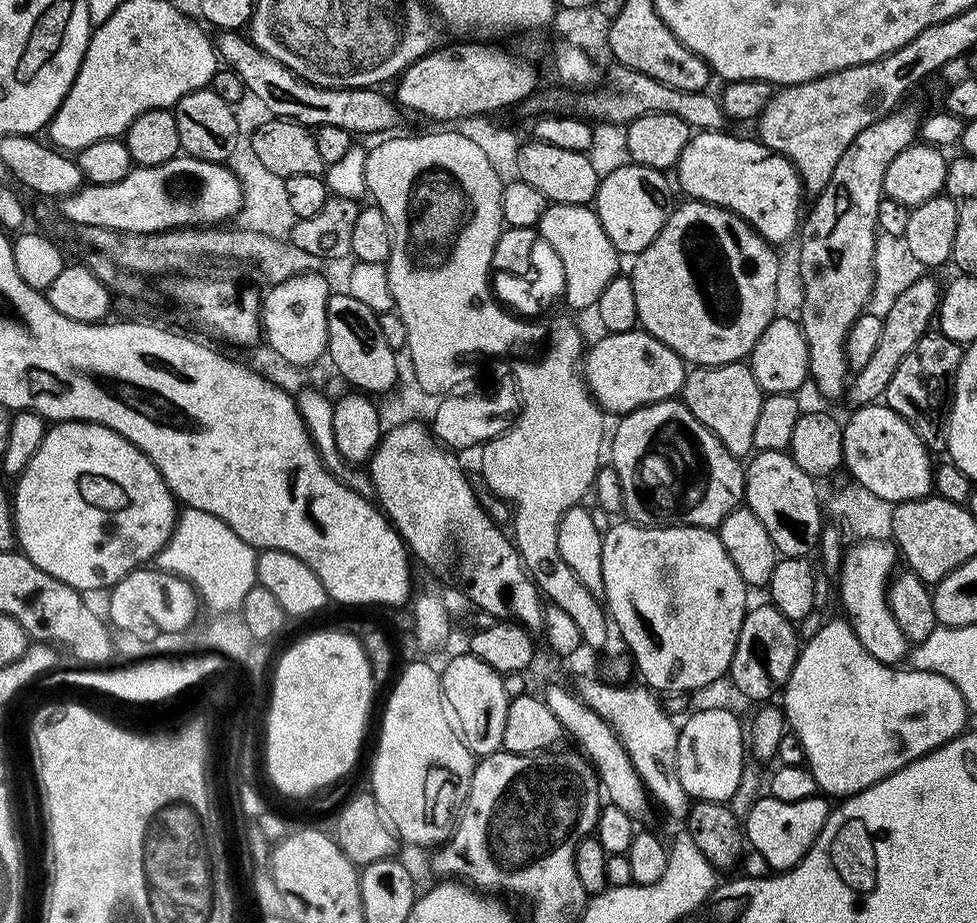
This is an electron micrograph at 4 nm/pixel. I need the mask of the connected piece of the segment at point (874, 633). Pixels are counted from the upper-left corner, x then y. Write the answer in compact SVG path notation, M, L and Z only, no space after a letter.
M861 540L853 543L845 551L841 576L838 583L840 589L840 604L844 607L843 615L848 625L858 634L858 642L866 646L874 658L885 662L896 662L907 657L910 651L910 641L902 634L898 622L890 614L888 605L888 586L890 577L898 564L898 549L895 543L888 540Z

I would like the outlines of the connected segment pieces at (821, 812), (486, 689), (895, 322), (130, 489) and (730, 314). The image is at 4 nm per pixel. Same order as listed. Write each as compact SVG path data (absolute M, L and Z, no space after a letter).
M761 795L748 809L742 820L742 831L747 843L777 873L787 872L814 846L822 826L826 822L830 804L823 795L802 798L802 802L778 802L778 798Z
M471 654L463 655L454 657L440 672L446 718L450 722L450 730L458 734L462 746L466 746L473 757L492 756L504 746L502 734L506 731L506 710L510 699L506 694L504 676L495 672L484 660Z
M923 274L917 281L912 282L898 295L894 306L887 311L882 322L882 338L874 350L874 355L870 357L870 362L866 362L866 366L862 366L860 372L851 377L846 389L846 400L852 403L853 409L865 408L867 404L875 404L883 397L886 386L890 386L890 378L894 378L894 370L898 370L902 358L906 358L906 354L910 354L910 350L914 350L914 346L918 346L918 342L930 331L940 307L942 288L929 276L931 275Z
M66 420L53 423L45 431L42 446L38 446L38 454L34 454L34 458L30 458L26 470L15 481L15 484L14 519L19 551L28 556L30 562L34 562L34 566L46 570L46 574L66 582L71 588L84 594L89 594L88 592L94 591L95 588L111 589L112 585L117 584L127 572L133 572L135 568L147 565L151 561L148 560L151 556L152 559L159 557L165 542L170 538L176 525L178 501L166 486L162 474L156 469L156 464L150 462L150 458L146 458L146 454L142 454L142 450L138 450L138 446L134 446L126 438L122 438L122 434L118 434L101 424L91 424L85 420Z
M688 198L683 202L685 204L678 205L679 203L677 203L669 211L668 220L662 226L658 238L654 238L654 242L650 242L650 246L646 246L646 250L642 250L633 259L636 261L632 264L630 275L634 286L634 299L638 305L638 324L641 329L649 332L659 342L664 342L666 346L676 351L681 359L689 365L735 364L751 357L752 347L756 345L758 338L762 338L762 330L766 330L766 326L770 326L770 322L777 317L775 312L775 282L778 275L779 255L777 249L767 240L761 238L749 226L748 221L743 220L738 214L701 200Z

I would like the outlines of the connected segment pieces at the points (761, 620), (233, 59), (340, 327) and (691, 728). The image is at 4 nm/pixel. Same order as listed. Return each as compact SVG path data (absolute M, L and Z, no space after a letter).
M764 602L757 608L756 605L749 607L738 630L738 642L730 669L730 677L742 695L760 700L756 702L768 702L775 692L777 695L788 683L802 647L801 637L796 637L796 628L797 625L772 607L771 603Z
M224 30L215 37L214 43L219 59L223 63L224 60L228 63L229 70L248 87L249 94L273 117L281 120L293 120L313 130L322 126L342 126L342 130L353 134L359 134L359 132L384 132L380 134L388 134L396 130L391 130L391 128L399 126L402 112L391 95L383 96L380 90L375 87L323 88L322 86L314 86L302 79L298 74L294 74L286 66L282 66L282 62L270 58L270 54L258 50L258 46L254 46L247 35L240 35L244 34L236 30Z
M331 294L328 298L328 309L326 310L326 338L328 339L327 359L332 359L336 372L348 383L349 389L363 392L365 394L388 394L397 387L397 367L394 364L395 347L393 342L388 341L384 328L380 325L381 317L377 312L370 309L363 302L346 294Z
M704 708L694 713L679 729L679 742L674 750L679 781L691 799L731 801L746 767L746 740L737 716L726 708Z

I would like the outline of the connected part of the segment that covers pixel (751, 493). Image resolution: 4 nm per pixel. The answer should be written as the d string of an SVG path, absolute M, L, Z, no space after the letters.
M787 451L756 452L747 461L744 473L746 506L758 514L762 526L766 526L766 534L770 534L770 542L774 542L781 557L808 558L817 551L822 527L822 500L820 502L816 497L816 484L817 481L807 476Z

